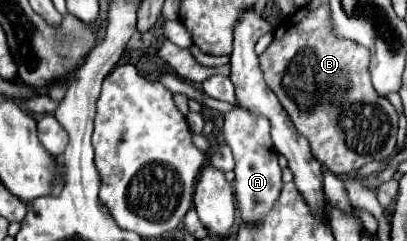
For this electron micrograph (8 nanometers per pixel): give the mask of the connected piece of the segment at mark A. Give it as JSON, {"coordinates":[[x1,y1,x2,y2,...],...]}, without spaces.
{"coordinates":[[238,103,232,111,224,115,224,139,232,147,236,161,236,179,234,179,234,197,236,209,242,223,262,223,264,215,276,203,282,191,282,169,278,165,278,153,270,139,270,123,264,115,256,115]]}

